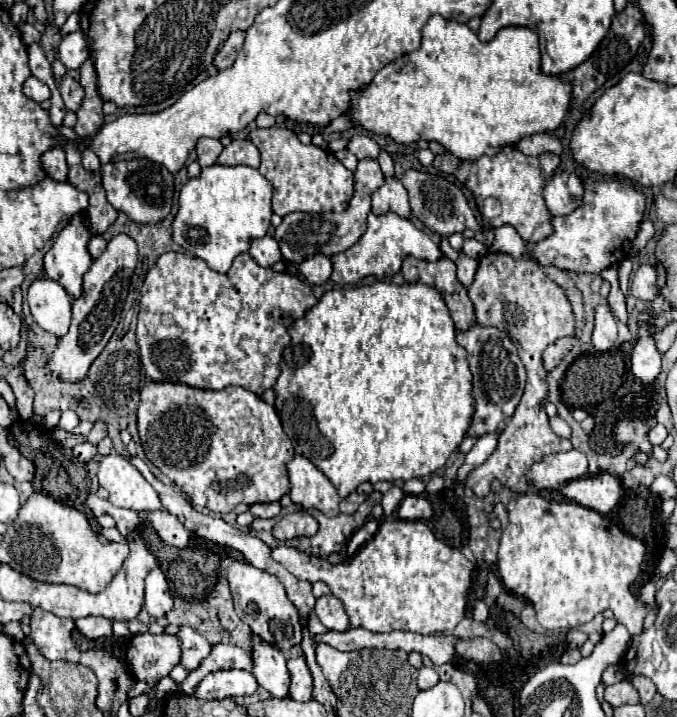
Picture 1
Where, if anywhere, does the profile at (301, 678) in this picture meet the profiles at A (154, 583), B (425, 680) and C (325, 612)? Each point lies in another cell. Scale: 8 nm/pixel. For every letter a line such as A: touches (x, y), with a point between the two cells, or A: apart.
A: apart
B: apart
C: apart

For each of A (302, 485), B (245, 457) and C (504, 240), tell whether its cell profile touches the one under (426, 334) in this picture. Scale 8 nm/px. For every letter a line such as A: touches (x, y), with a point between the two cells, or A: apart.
A: touches (321, 471)
B: touches (283, 429)
C: apart

